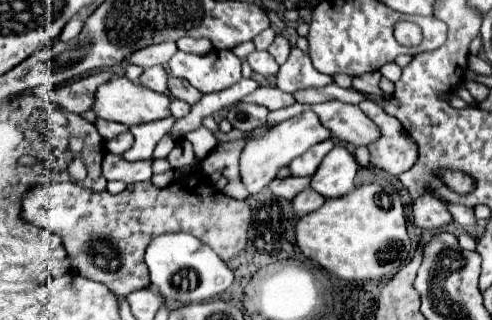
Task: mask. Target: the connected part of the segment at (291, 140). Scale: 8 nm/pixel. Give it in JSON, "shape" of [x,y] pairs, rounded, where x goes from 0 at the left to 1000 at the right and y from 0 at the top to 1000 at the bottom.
{"shape":[[[620,347],[608,366],[583,372],[567,391],[559,391],[530,434],[514,434],[498,453],[498,466],[490,478],[490,566],[502,578],[506,603],[526,603],[535,584],[543,584],[559,559],[567,522],[587,516],[600,491],[620,478],[628,459],[636,459],[661,434],[673,434],[673,428],[677,428],[673,409],[665,409],[665,397],[657,397],[648,384],[648,366],[636,347]]]}

